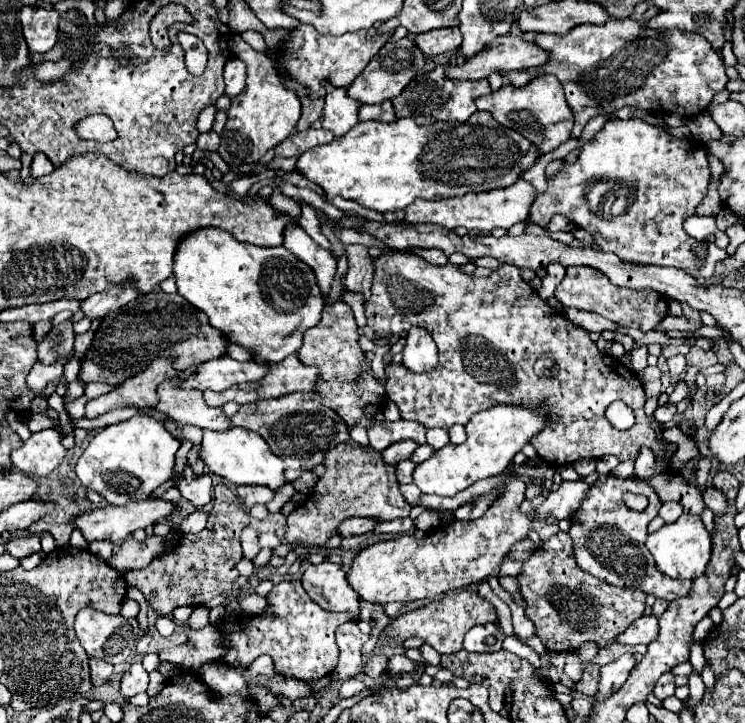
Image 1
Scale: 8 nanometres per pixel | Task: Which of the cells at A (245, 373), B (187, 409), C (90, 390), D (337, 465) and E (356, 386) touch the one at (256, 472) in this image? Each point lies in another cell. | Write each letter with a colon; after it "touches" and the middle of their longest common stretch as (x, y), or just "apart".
A: apart
B: touches (217, 431)
C: apart
D: apart
E: apart

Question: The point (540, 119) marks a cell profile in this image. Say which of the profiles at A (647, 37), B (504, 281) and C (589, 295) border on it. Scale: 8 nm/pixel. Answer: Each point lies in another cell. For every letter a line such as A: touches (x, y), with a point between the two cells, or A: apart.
A: touches (565, 96)
B: apart
C: apart

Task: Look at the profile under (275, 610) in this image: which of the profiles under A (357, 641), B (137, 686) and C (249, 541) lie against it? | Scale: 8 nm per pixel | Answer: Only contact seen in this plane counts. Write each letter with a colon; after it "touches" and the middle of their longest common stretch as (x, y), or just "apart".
A: touches (337, 644)
B: apart
C: apart

